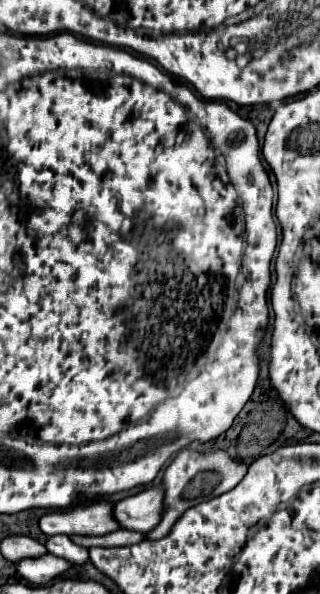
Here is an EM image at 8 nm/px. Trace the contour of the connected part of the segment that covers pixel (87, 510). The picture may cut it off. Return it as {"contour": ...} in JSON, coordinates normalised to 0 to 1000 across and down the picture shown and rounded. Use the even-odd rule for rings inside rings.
{"contour":[[[316,838],[303,845],[247,845],[216,859],[141,865],[122,886],[147,902],[322,902],[378,889],[353,872],[353,852],[353,845]]]}

